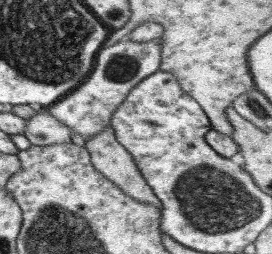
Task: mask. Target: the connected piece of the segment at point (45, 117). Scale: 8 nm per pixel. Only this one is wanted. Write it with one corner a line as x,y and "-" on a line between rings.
47,107
25,119
24,135
33,146
55,146
71,142
72,130
66,127

